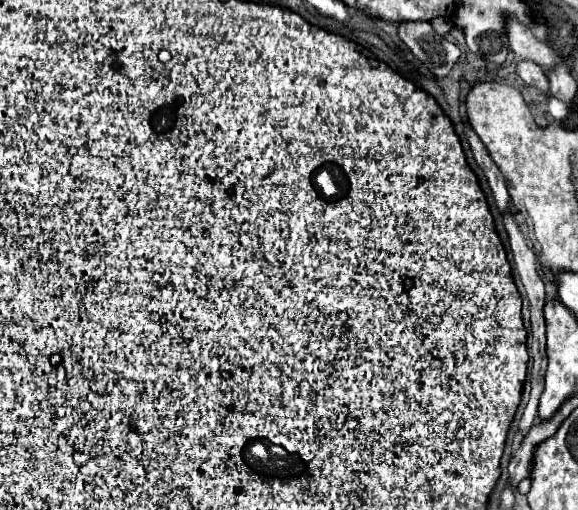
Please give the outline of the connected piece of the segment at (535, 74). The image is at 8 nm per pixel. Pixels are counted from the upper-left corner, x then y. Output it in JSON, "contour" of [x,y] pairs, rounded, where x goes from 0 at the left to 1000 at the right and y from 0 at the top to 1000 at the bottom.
{"contour":[[[894,116],[894,147],[912,163],[929,171],[933,178],[946,178],[950,159],[943,155],[943,139],[926,124],[912,116]]]}

